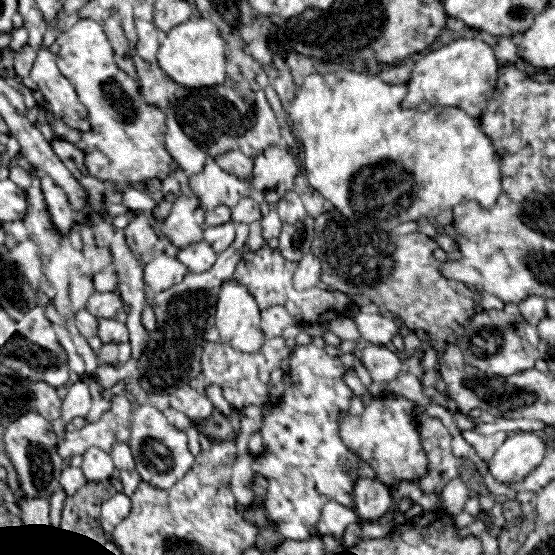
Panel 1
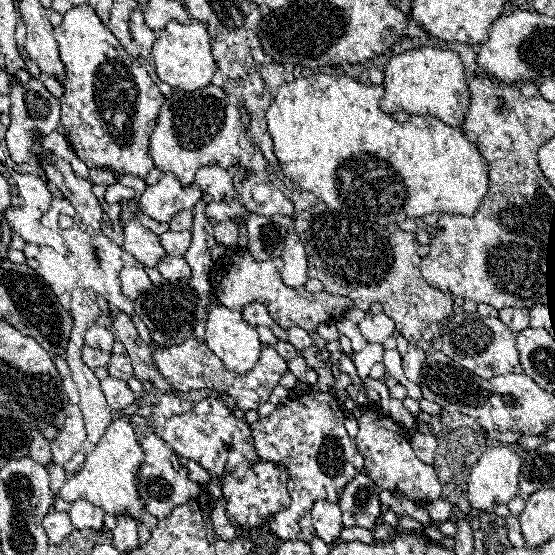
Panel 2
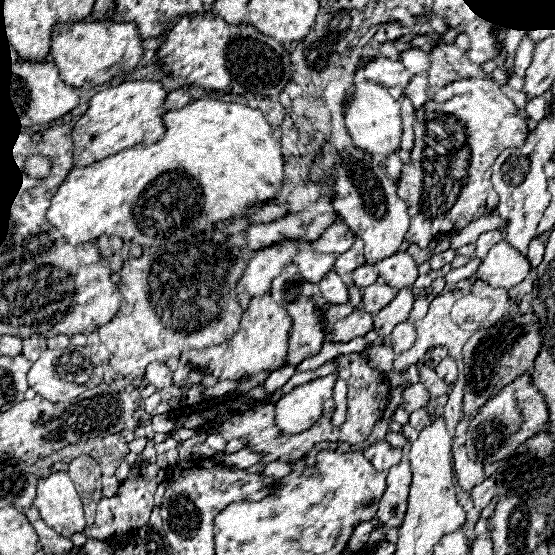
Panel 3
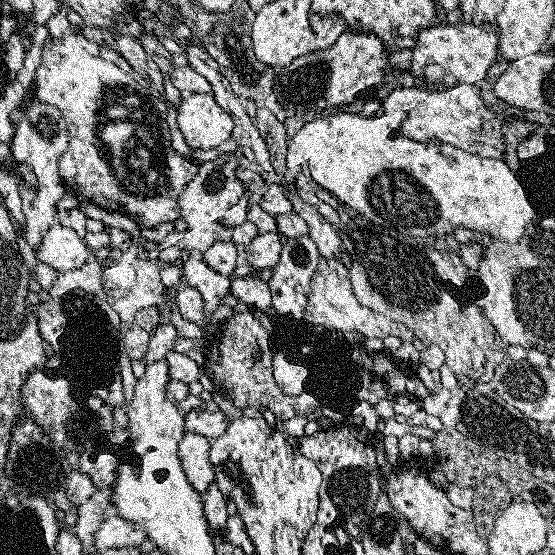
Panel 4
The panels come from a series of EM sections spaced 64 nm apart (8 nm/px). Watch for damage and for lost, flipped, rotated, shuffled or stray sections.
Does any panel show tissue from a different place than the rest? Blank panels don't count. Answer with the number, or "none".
none

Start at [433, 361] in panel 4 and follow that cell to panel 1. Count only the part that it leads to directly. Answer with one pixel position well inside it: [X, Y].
[377, 329]

